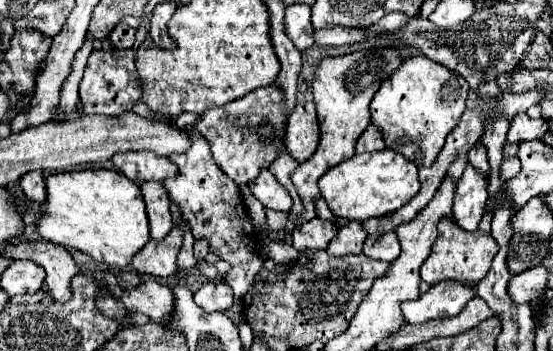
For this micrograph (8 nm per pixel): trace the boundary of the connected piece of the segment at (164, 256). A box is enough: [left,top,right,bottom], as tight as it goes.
[131,227,183,277]

